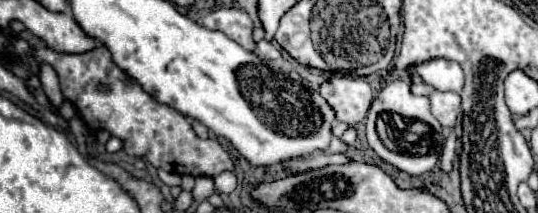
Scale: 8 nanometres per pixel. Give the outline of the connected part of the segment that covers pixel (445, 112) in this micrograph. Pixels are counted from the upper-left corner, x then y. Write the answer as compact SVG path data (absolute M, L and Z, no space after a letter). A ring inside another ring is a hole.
M433 91L431 93L431 113L443 127L453 127L457 123L459 111L461 111L461 97L457 93L443 93Z

